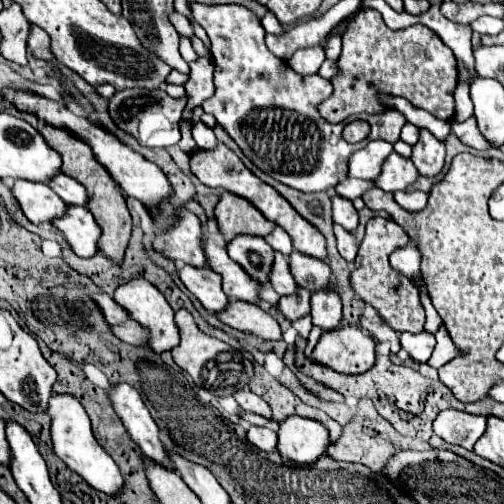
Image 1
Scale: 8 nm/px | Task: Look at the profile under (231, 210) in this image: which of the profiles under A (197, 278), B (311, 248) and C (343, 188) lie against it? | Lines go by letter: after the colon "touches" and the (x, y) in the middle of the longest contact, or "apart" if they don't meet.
A: apart
B: touches (251, 203)
C: apart

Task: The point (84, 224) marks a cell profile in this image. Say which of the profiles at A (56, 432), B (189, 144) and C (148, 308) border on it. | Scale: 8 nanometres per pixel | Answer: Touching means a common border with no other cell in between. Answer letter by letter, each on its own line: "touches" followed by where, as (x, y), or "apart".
A: apart
B: apart
C: apart

